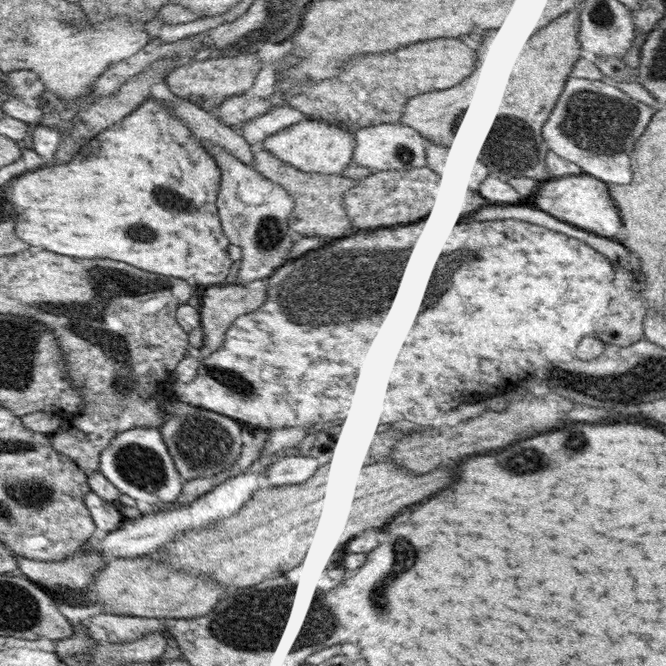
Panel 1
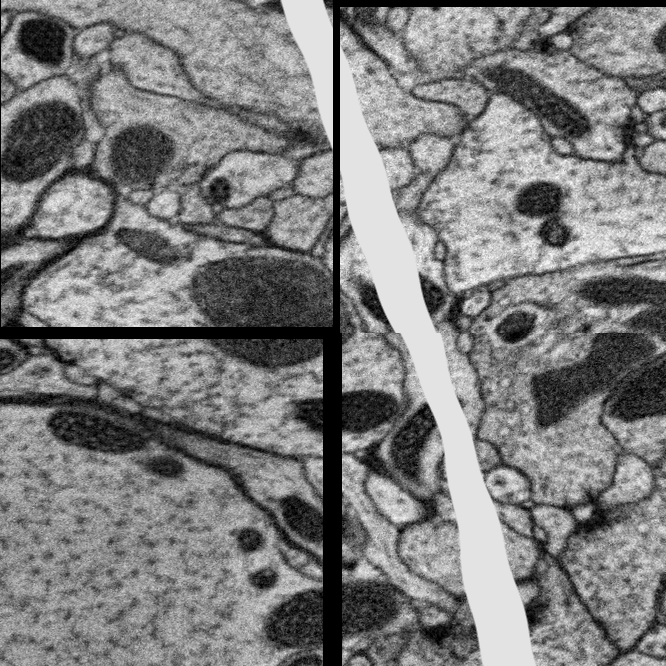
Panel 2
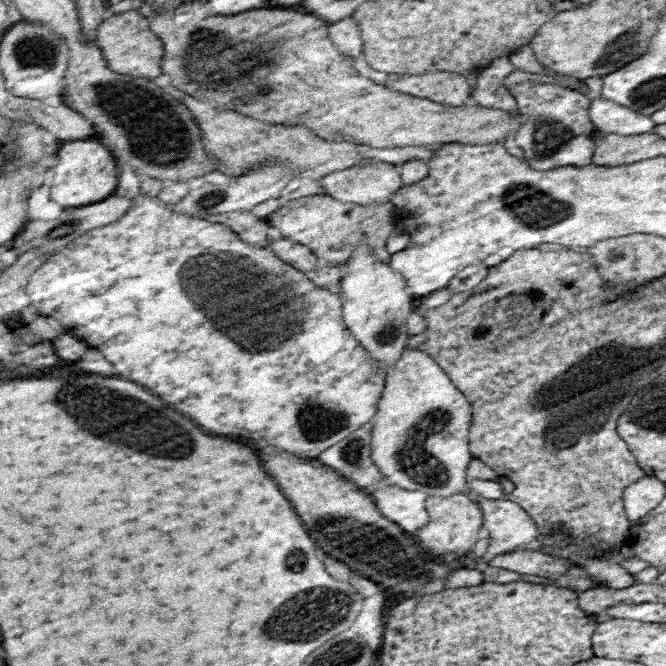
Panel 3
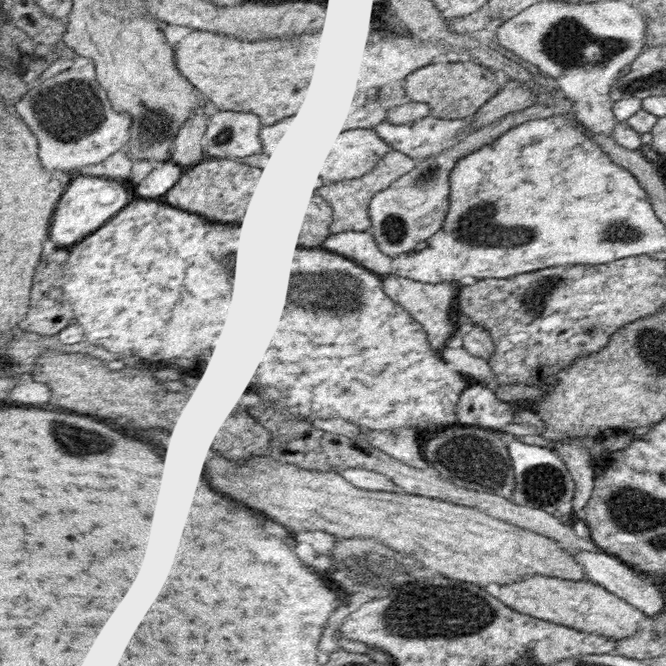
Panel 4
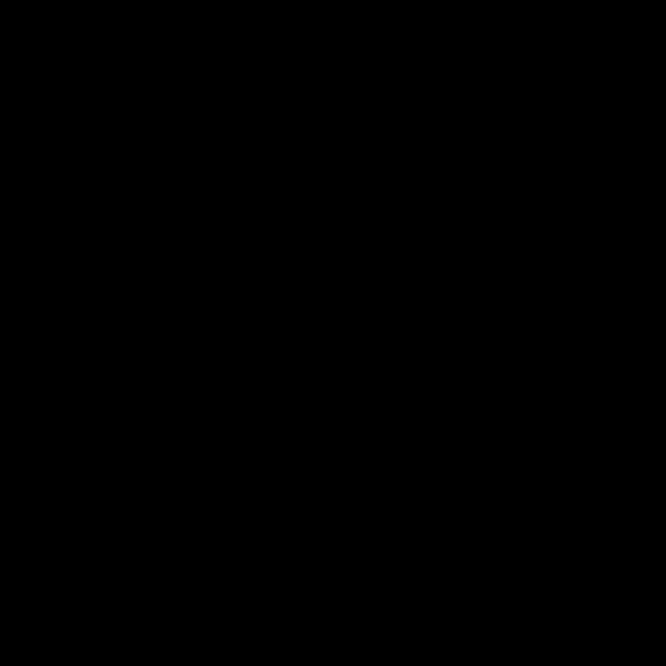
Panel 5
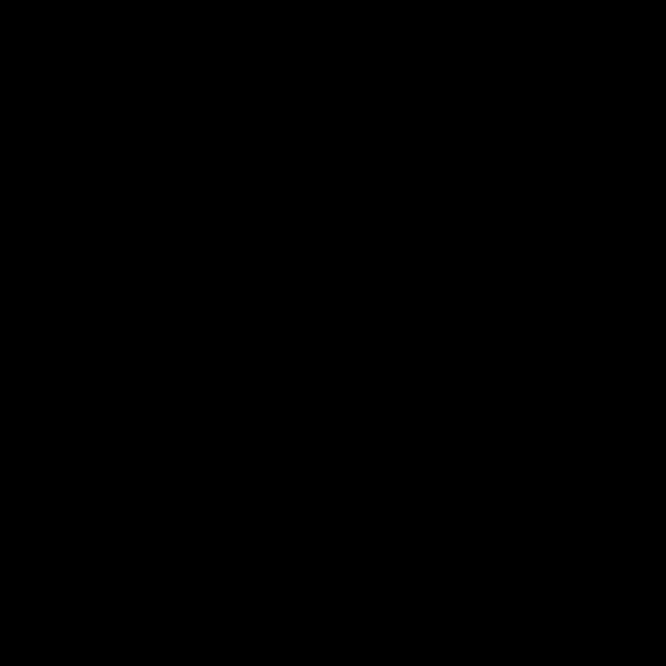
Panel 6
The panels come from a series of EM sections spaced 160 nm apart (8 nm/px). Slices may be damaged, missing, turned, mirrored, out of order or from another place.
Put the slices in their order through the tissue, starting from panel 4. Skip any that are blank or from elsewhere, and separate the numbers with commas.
4, 1, 2, 3

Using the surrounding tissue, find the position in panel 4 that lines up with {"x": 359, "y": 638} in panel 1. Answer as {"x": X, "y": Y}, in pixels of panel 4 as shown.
{"x": 326, "y": 646}

